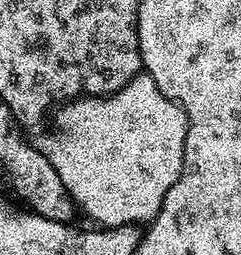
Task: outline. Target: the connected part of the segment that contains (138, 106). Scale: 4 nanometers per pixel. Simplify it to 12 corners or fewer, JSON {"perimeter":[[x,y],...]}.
{"perimeter":[[150,76],[64,111],[52,159],[106,230],[153,220],[182,107]]}

